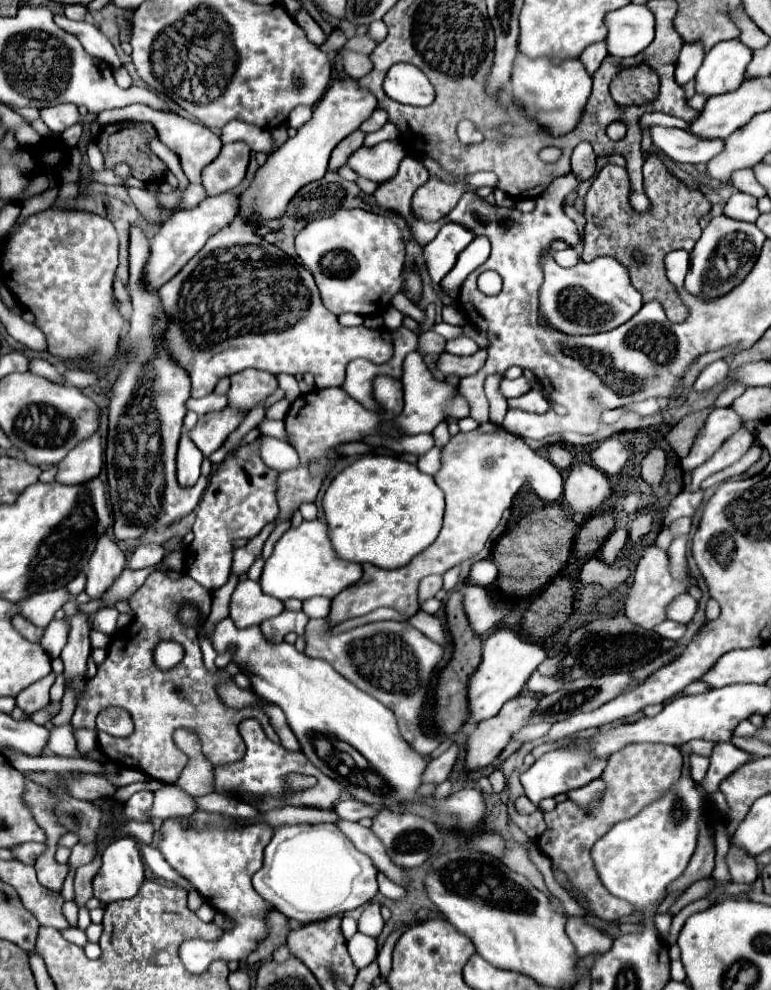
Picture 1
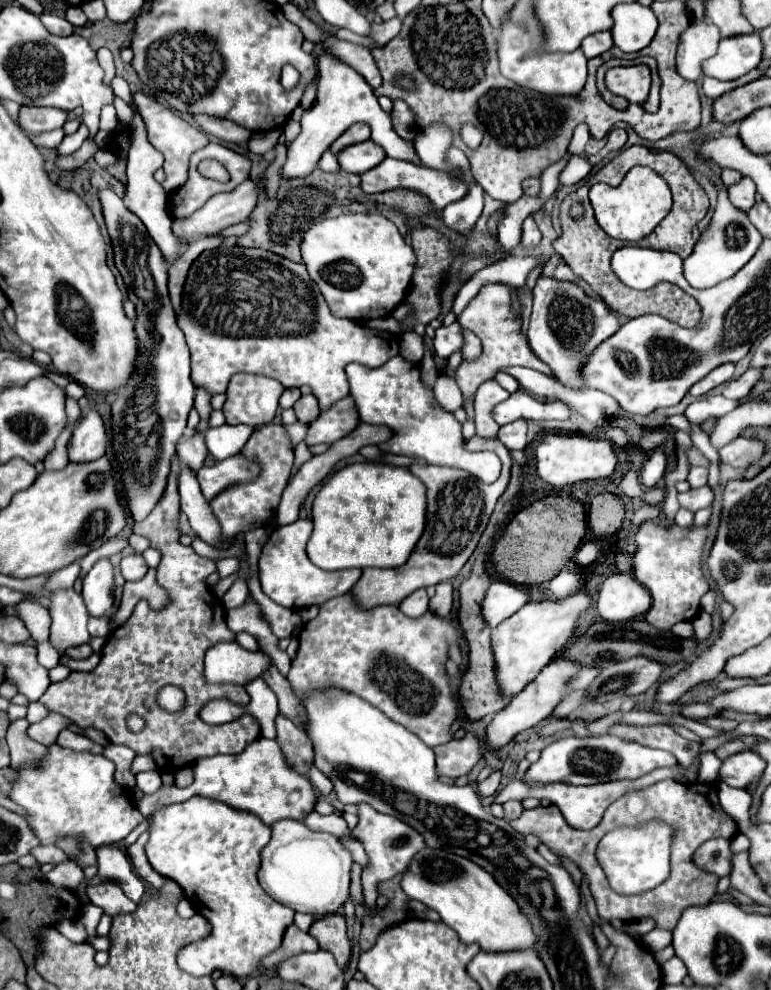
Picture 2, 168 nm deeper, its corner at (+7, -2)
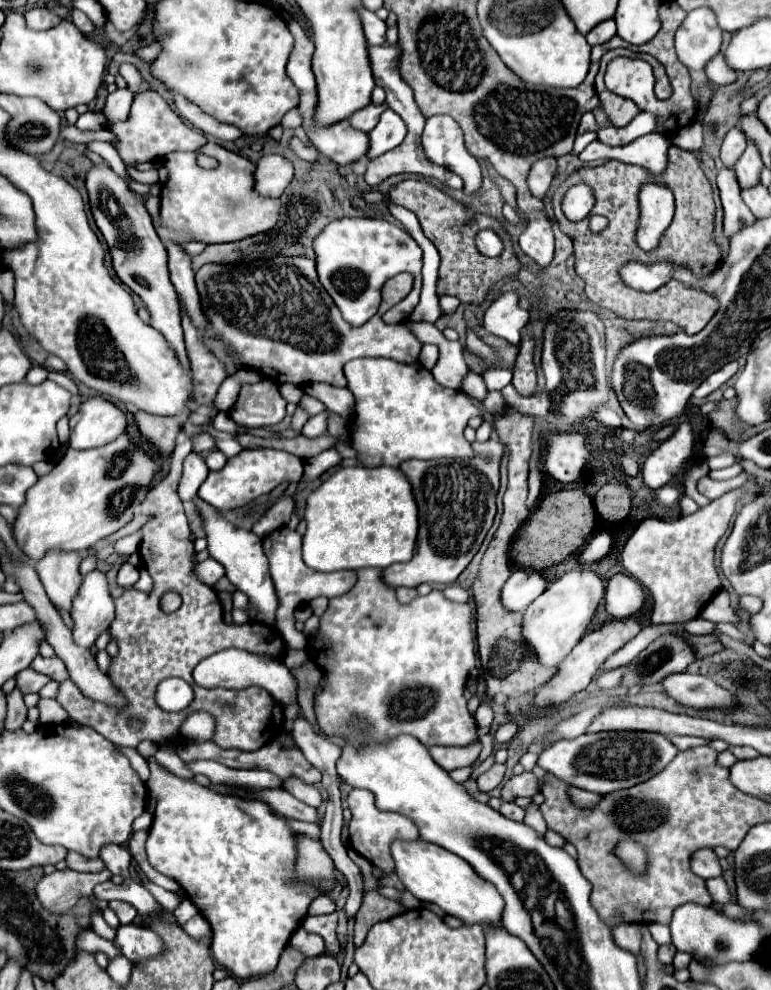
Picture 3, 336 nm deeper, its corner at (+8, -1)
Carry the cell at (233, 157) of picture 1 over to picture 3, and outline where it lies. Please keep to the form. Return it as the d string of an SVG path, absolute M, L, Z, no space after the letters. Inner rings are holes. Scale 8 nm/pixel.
M207 142L197 152L171 152L165 158L169 180L161 190L161 220L163 226L157 234L163 242L173 240L179 244L197 240L205 244L235 242L275 226L279 216L279 200L261 202L253 192L255 164L235 152L225 150L215 142ZM207 154L219 160L215 170L203 170L197 166L197 156Z

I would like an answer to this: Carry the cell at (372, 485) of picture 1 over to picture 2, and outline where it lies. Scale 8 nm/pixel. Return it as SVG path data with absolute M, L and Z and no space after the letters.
M364 461L352 463L336 473L322 485L318 495L312 503L312 523L314 531L310 535L306 553L308 559L324 569L324 571L338 571L350 567L400 567L408 561L410 553L414 551L426 521L426 487L412 475L406 467L392 467L384 463Z

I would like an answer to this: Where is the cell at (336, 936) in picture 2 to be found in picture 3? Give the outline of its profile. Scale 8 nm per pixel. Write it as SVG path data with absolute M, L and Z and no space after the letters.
M337 912L325 914L325 916L307 916L303 920L303 928L307 932L315 932L325 940L325 952L327 954L337 954L339 952L339 940L337 940Z

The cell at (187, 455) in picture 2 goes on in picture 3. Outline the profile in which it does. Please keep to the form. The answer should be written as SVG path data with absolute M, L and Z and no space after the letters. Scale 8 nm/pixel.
M191 452L183 462L183 478L179 482L179 496L183 500L191 500L197 494L201 482L207 478L207 474L209 474L209 468L205 460L197 452Z

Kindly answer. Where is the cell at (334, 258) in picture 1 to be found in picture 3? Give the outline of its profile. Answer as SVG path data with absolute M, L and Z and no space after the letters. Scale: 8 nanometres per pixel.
M339 218L323 228L323 232L313 240L313 250L317 254L315 262L319 280L349 324L361 326L371 320L379 310L381 286L401 272L413 274L413 290L383 314L383 322L399 324L417 306L421 292L421 248L403 228L383 218Z

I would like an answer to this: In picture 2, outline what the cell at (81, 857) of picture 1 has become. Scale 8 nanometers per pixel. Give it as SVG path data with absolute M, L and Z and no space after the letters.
M68 861L68 863L60 863L56 865L48 875L46 879L54 885L54 887L60 887L60 889L76 889L78 885L84 883L86 875L82 871L82 867L74 861Z

